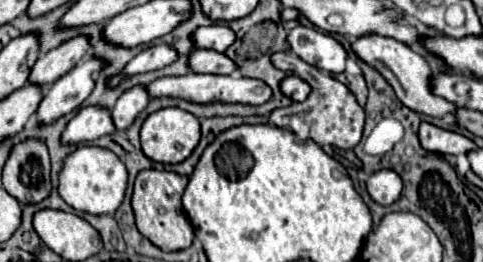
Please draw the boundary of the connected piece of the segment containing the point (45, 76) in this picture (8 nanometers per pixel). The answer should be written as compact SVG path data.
M85 34L75 36L67 42L63 42L59 48L39 56L29 80L35 84L41 84L41 86L47 86L53 80L61 78L63 74L67 74L89 52L91 52L89 36L85 36Z

